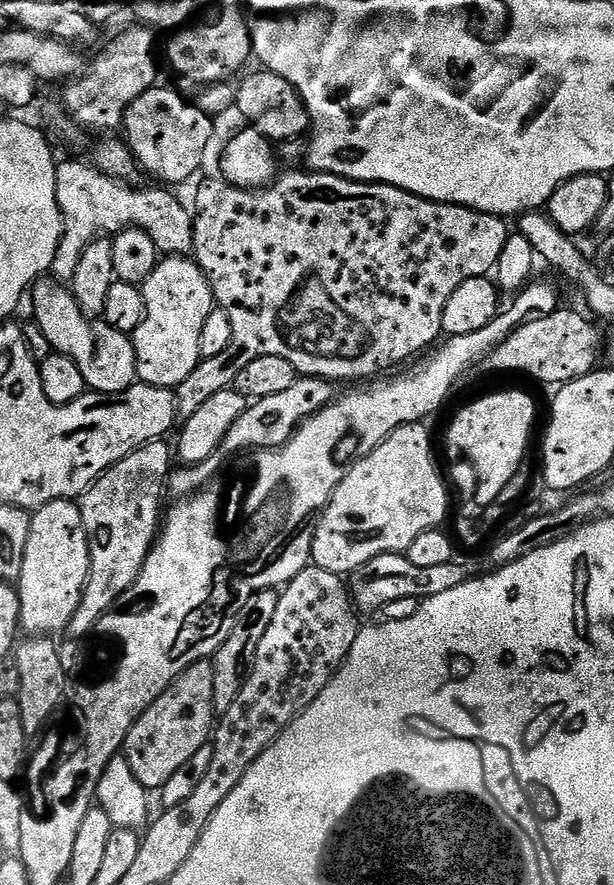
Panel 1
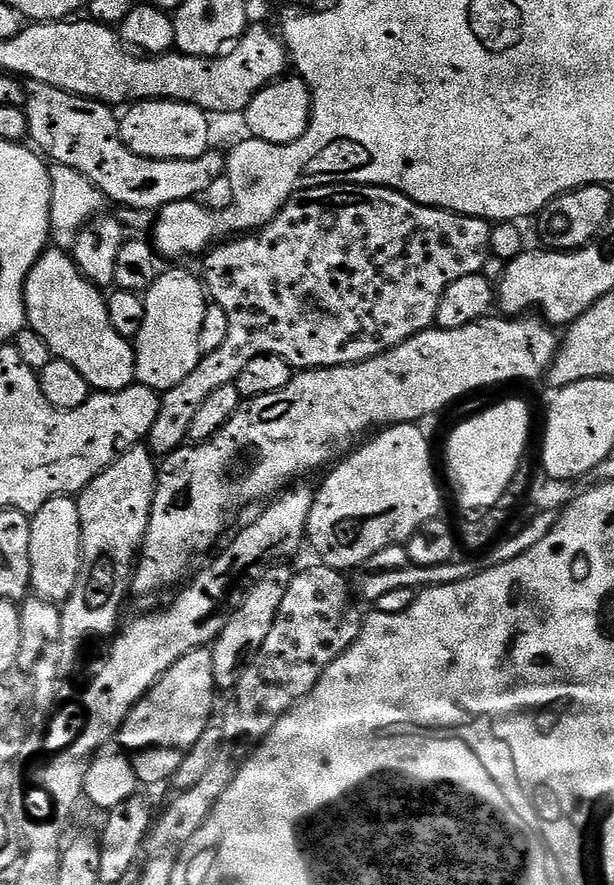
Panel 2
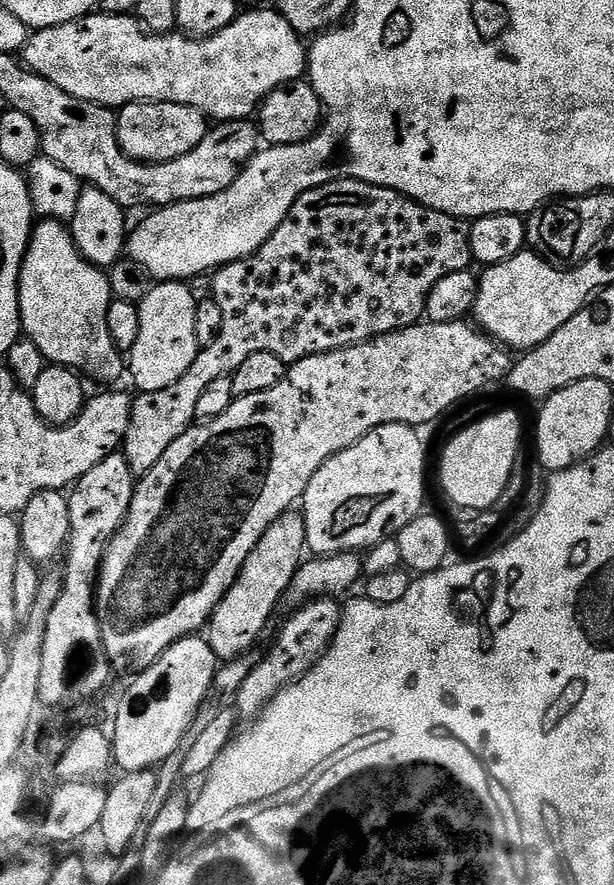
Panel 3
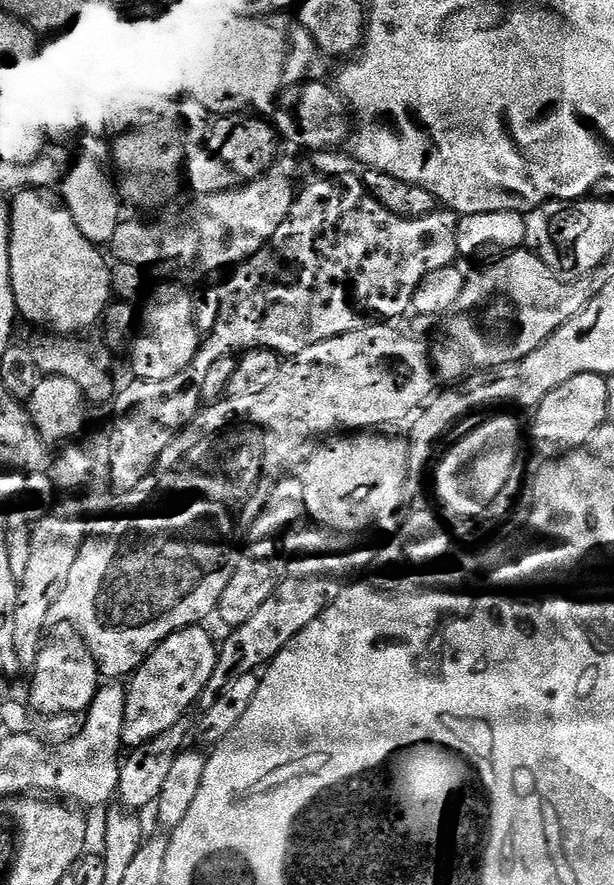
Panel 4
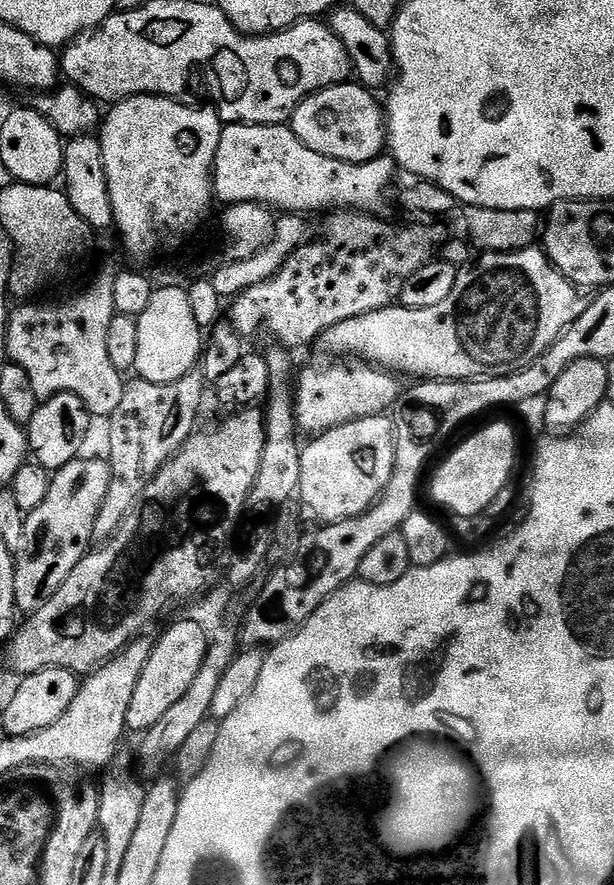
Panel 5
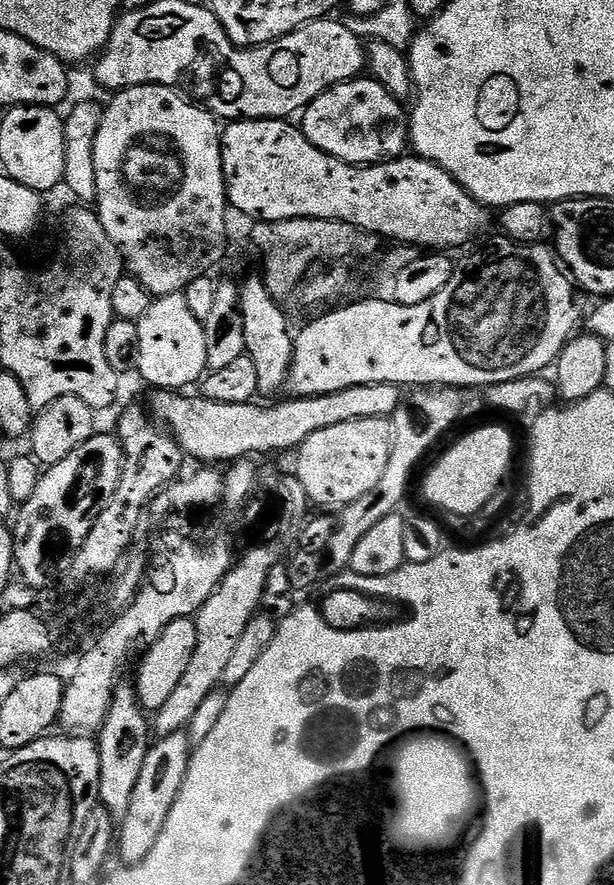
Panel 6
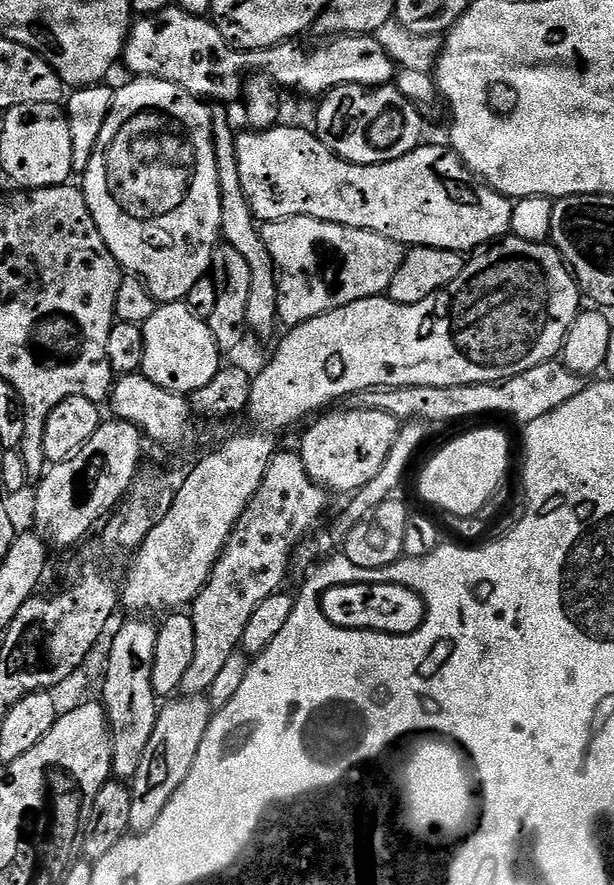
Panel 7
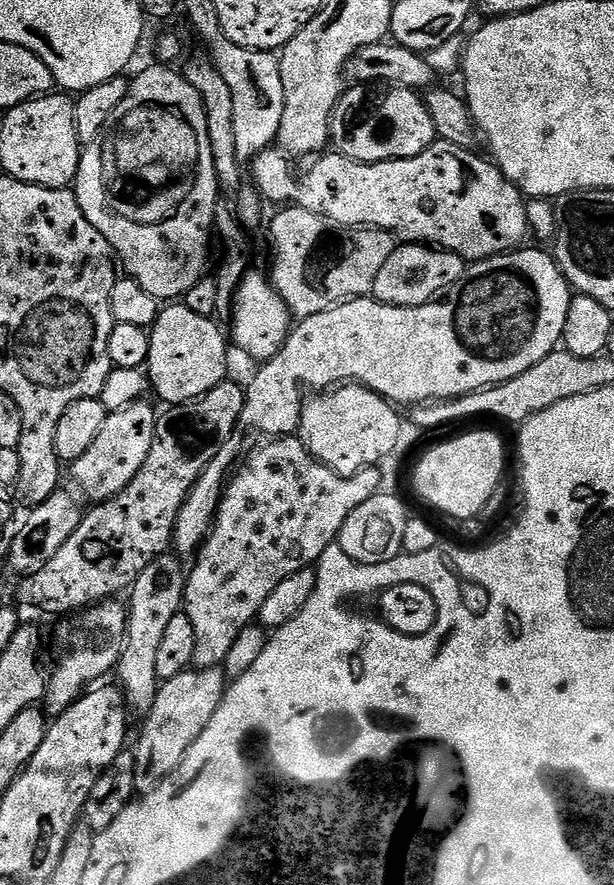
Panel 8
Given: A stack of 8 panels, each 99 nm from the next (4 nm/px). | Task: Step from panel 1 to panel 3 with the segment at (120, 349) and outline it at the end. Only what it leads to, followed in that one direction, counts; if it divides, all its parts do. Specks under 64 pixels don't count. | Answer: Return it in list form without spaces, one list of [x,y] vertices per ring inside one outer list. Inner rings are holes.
[[[41,219],[32,229],[20,267],[20,326],[23,335],[42,350],[45,361],[71,368],[89,381],[101,380],[104,386],[115,385],[112,383],[120,375],[125,375],[126,360],[114,346],[114,338],[110,338],[110,326],[106,326],[106,310],[110,310],[113,299],[107,271],[95,268],[80,253],[69,225],[58,220]]]

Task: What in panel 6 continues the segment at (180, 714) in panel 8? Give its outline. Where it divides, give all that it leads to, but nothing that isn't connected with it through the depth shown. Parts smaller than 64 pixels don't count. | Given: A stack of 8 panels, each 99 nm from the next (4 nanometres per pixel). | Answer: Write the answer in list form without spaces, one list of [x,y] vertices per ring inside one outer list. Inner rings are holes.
[[[183,731],[157,739],[149,747],[146,762],[142,766],[142,774],[138,778],[138,786],[134,788],[134,798],[123,815],[122,820],[125,822],[124,824],[122,822],[122,827],[118,832],[118,856],[120,852],[125,865],[142,863],[154,850],[154,844],[158,842],[166,826],[170,810],[180,797],[193,751],[193,745]]]

